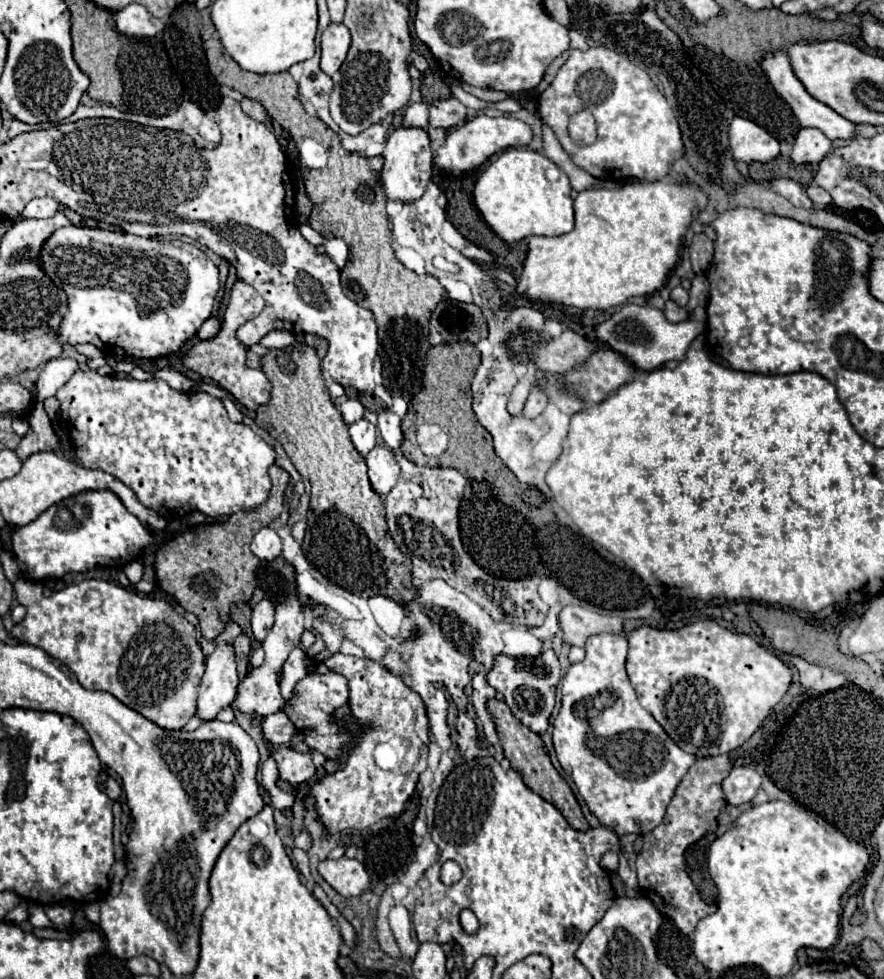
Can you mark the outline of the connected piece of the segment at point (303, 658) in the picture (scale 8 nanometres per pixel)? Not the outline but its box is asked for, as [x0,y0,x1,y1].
[280,647,330,701]

